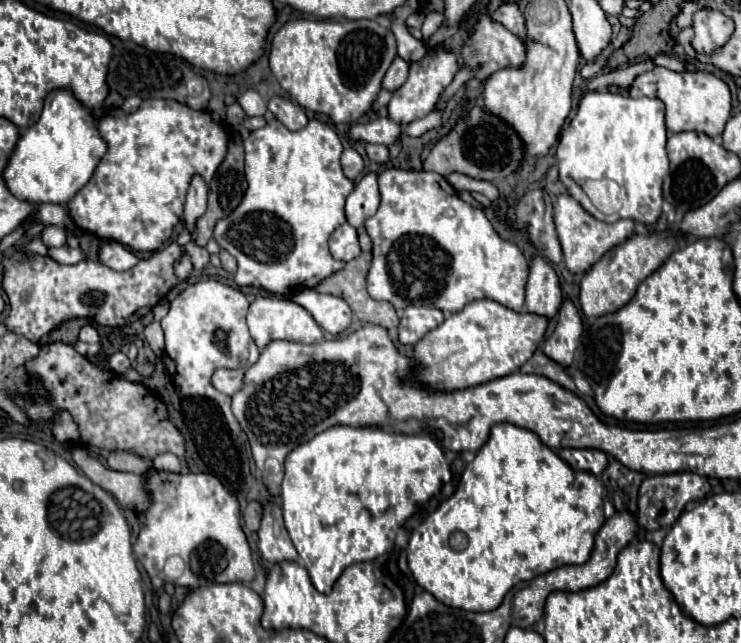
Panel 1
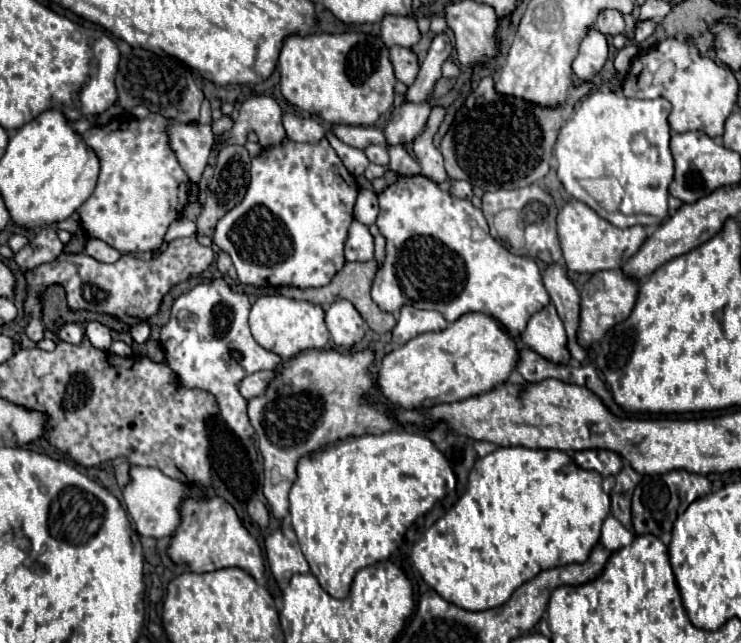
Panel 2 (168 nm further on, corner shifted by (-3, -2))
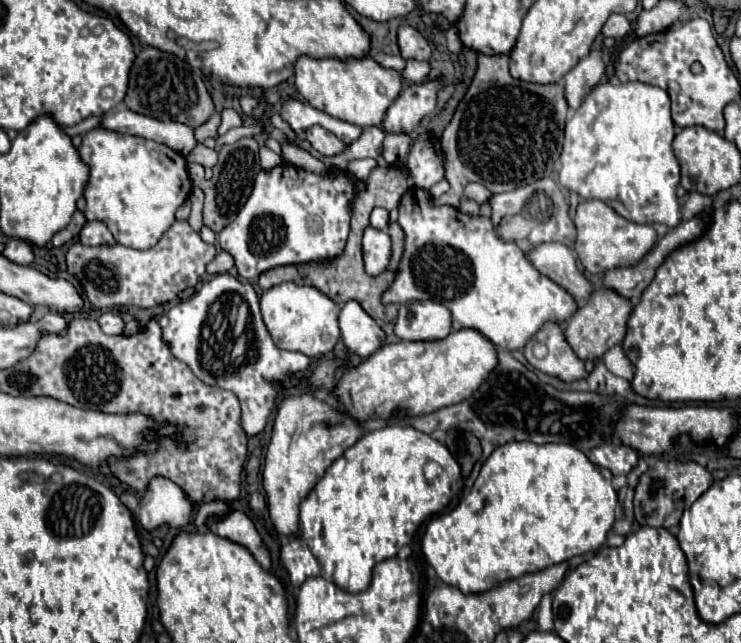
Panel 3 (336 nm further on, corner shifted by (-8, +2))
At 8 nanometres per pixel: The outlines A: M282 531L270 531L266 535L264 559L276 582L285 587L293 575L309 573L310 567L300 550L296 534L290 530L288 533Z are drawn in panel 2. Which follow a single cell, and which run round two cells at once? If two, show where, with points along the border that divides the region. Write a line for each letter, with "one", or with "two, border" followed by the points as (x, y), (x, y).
A: one

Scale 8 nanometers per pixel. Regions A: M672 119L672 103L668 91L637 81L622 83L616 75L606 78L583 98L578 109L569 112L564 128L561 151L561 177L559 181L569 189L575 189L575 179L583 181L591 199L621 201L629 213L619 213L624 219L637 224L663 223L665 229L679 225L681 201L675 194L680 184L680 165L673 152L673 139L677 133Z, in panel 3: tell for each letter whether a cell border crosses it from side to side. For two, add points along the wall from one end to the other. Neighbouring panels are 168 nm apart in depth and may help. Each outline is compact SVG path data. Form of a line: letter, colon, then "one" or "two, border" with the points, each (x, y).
A: one

